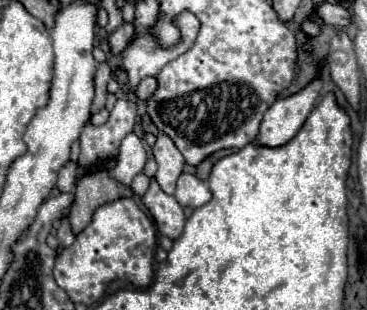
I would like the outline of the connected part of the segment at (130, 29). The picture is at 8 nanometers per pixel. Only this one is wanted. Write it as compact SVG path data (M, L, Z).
M133 22L119 26L115 32L111 32L111 34L107 36L111 54L121 54L121 52L129 46L129 40L133 40L135 36L137 36L137 34L135 34L135 24L133 24Z

